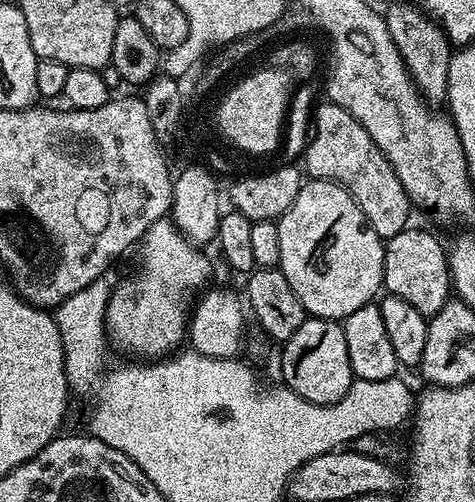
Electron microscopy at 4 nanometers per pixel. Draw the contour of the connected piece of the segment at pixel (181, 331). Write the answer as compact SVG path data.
M171 220L155 222L144 233L138 246L139 250L140 271L133 278L126 279L117 290L115 287L109 293L104 324L113 347L121 346L128 353L125 355L135 356L140 360L152 360L157 356L171 355L179 347L176 345L180 341L182 343L185 341L186 315L189 313L194 295L205 285L203 282L208 278L208 258L200 251L203 249L197 248L189 242L184 233L176 227L176 223Z

